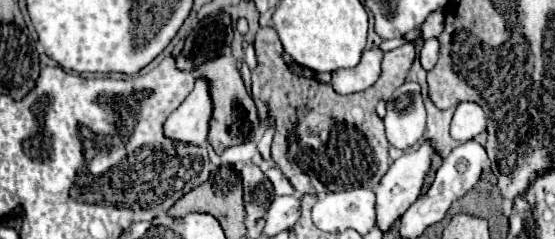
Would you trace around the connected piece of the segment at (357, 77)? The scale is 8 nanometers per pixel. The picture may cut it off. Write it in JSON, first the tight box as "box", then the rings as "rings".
{"box":[332,48,382,94],"rings":[[[372,48],[364,50],[358,66],[348,70],[336,70],[332,72],[332,88],[338,94],[354,94],[360,90],[366,90],[372,86],[380,76],[380,62],[382,62],[382,50]]]}

